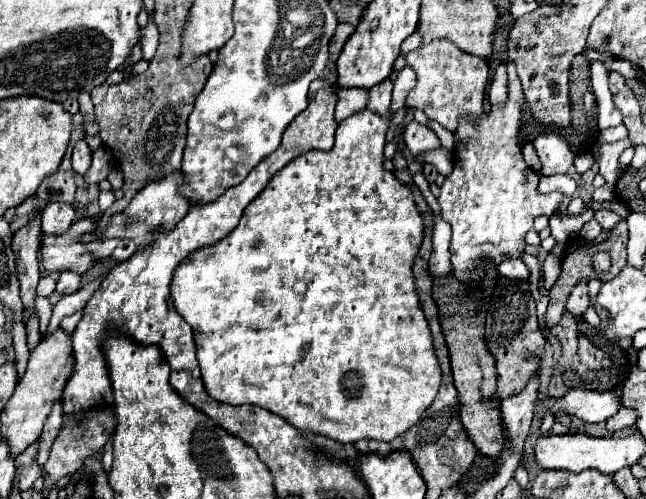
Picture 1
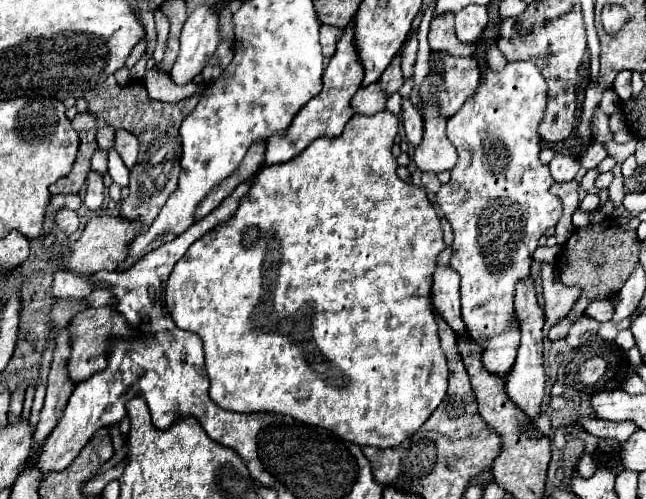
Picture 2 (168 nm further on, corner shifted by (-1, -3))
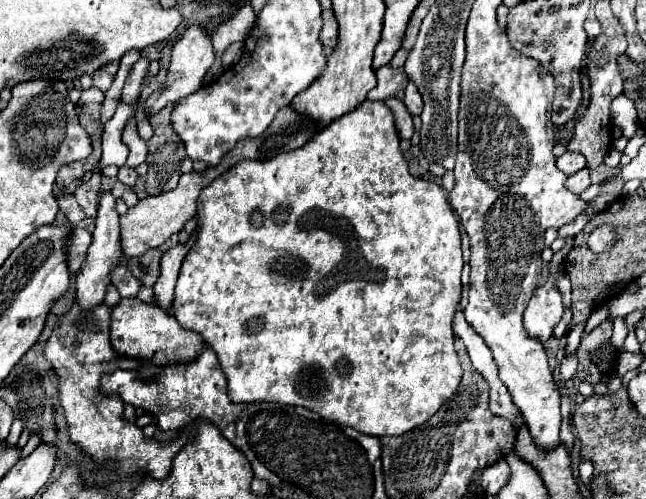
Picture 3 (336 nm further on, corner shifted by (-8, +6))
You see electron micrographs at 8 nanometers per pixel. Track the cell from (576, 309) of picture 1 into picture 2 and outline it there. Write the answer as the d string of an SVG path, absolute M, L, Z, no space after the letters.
M582 314L582 316L578 318L578 322L572 324L572 330L568 332L566 342L568 342L572 348L578 348L578 346L586 344L586 342L590 340L590 336L594 336L594 334L598 332L598 326L600 326L600 322L596 322L596 320L592 320L592 318L588 318L586 314Z

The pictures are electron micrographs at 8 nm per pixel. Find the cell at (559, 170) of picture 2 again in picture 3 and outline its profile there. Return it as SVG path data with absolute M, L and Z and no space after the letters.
M567 151L565 155L557 157L557 167L567 173L567 175L573 175L577 171L581 171L585 167L585 157L581 153L571 153Z

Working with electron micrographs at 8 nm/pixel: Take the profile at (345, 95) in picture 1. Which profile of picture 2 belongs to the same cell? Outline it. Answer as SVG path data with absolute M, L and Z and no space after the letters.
M372 84L368 88L360 88L354 94L350 106L352 106L354 114L370 116L370 114L376 114L376 112L386 108L386 96L384 96L384 92L380 90L378 84Z

